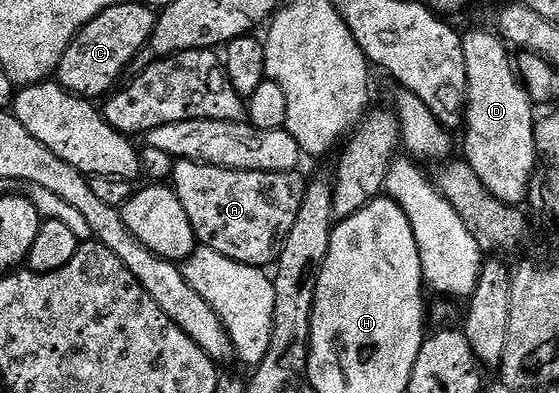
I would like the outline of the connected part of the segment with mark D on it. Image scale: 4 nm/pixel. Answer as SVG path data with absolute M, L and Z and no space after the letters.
M472 30L467 33L465 31L462 36L463 40L463 52L466 55L466 78L467 78L467 105L465 106L465 125L462 132L464 134L464 154L462 154L463 159L467 162L468 166L473 168L474 172L477 173L478 178L482 181L482 184L486 185L486 188L490 190L490 194L494 195L496 199L502 200L508 205L521 205L522 201L525 200L529 190L530 184L532 182L532 174L538 163L538 155L536 152L536 115L534 116L535 105L532 98L529 96L529 92L523 86L523 82L519 77L519 71L517 70L514 58L511 58L511 51L509 47L505 44L504 40L500 38L499 35L495 33L488 33L482 30Z

